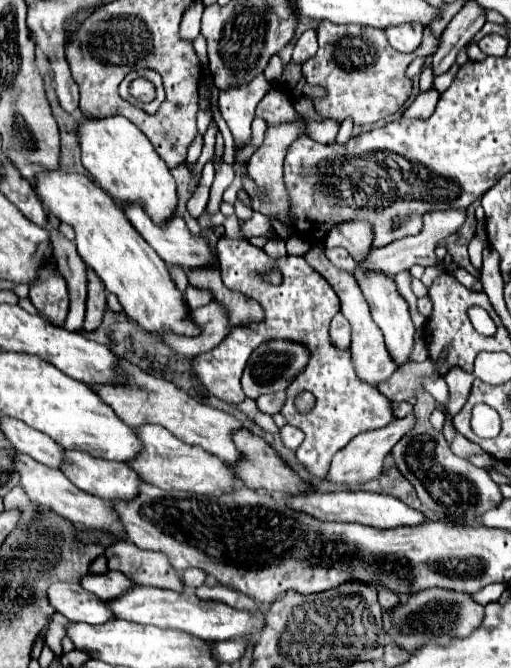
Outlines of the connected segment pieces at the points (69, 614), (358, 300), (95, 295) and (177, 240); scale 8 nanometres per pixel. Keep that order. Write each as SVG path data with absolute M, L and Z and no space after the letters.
M58 581L48 589L48 597L52 607L56 607L56 611L62 613L68 621L102 625L104 621L116 619L112 613L108 613L108 605L100 601L100 597L88 593L78 583Z
M310 249L304 259L306 259L308 265L312 265L320 275L324 275L326 281L332 285L332 289L336 291L336 295L338 295L338 299L340 299L342 313L344 313L344 317L346 317L346 319L350 321L350 325L352 325L352 345L350 345L350 349L352 349L352 363L354 363L354 367L356 367L358 377L364 379L364 381L368 381L370 385L376 385L376 383L380 383L380 381L386 381L386 379L398 369L398 365L396 365L396 361L392 361L392 357L388 357L388 349L386 349L386 345L384 345L384 337L382 337L378 325L376 325L376 323L372 321L372 317L370 317L368 303L364 301L364 295L360 293L360 287L358 287L354 275L348 273L348 271L342 271L342 269L334 267L334 265L326 259L326 255L324 255L322 249Z
M92 269L86 271L88 275L88 297L86 297L86 321L84 321L84 331L96 331L102 323L102 315L106 309L106 289L100 281L100 277L96 277L96 273L92 273Z
M126 205L124 207L124 213L126 217L130 219L130 223L136 227L136 231L144 237L144 241L160 255L160 259L166 263L166 265L180 265L184 269L206 269L206 267L212 267L216 269L218 267L218 257L216 253L210 249L208 245L208 239L204 233L200 235L192 235L184 223L182 217L172 217L164 227L158 227L152 223L150 217L146 217L144 209L142 207L136 207L136 205Z

